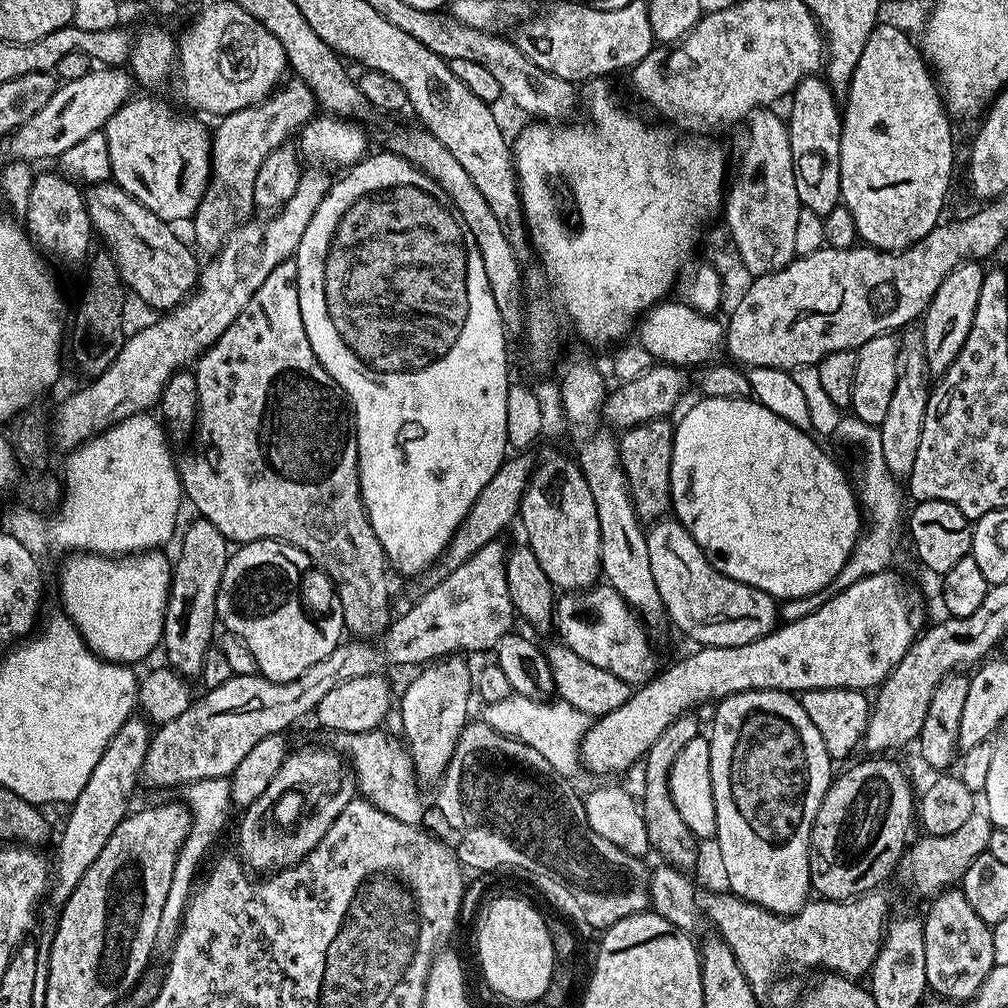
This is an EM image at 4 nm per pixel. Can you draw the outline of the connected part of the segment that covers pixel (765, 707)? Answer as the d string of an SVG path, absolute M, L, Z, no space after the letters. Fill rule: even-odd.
M754 690L753 692L739 692L733 696L727 696L725 700L719 701L715 705L716 713L712 716L712 736L707 737L708 745L710 746L710 774L712 775L712 789L714 790L714 802L716 803L716 835L714 837L714 845L720 851L720 864L724 867L724 876L728 879L726 884L727 891L731 892L734 896L740 896L748 904L757 904L762 906L766 910L770 910L774 914L779 916L792 916L798 909L803 908L805 904L809 903L810 900L810 889L812 888L812 879L810 878L810 866L808 865L808 854L810 851L810 845L812 842L812 827L816 821L816 815L818 810L822 806L822 798L826 794L826 790L834 779L834 761L832 755L826 750L826 742L822 740L822 734L818 734L818 726L814 726L814 722L810 722L810 714L806 714L806 710L800 705L799 699L793 693L790 692L779 692L778 690Z

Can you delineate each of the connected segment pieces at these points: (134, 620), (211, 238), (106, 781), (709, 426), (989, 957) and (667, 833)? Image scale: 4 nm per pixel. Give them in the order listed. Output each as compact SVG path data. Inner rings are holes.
M149 550L147 552L133 552L131 554L120 554L115 558L97 554L94 552L77 551L75 554L68 554L64 560L64 565L60 568L60 604L63 615L71 620L73 626L80 631L82 638L88 644L90 651L96 653L97 656L103 660L110 660L113 664L126 664L129 666L136 666L139 660L144 660L152 651L161 647L164 639L164 611L168 605L168 591L172 585L172 564L163 556L163 551Z
M299 78L290 80L257 104L223 117L217 123L220 125L211 133L212 173L208 175L208 185L190 221L192 236L197 244L195 247L201 253L219 252L224 239L251 217L248 215L256 208L254 181L258 179L258 169L262 162L289 139L288 131L291 128L299 130L317 115L318 105L314 94Z
M136 714L129 716L125 724L118 726L118 734L110 738L110 746L102 750L102 758L98 758L98 766L94 766L86 786L82 786L82 794L78 794L78 798L67 809L68 821L64 824L64 833L56 848L54 871L50 876L50 901L52 900L53 909L63 908L70 894L74 894L74 886L82 882L82 874L86 874L86 870L94 866L94 858L102 854L102 846L110 842L110 834L118 830L118 826L128 815L128 799L136 788L136 780L138 784L141 779L151 741L149 721Z
M700 398L700 401L680 421L678 419L675 421L672 437L674 446L670 458L671 511L674 513L675 519L680 521L680 525L694 538L694 542L698 542L698 546L714 566L714 570L718 570L746 586L775 596L780 602L803 596L813 596L815 592L824 592L831 585L834 577L842 570L842 566L846 566L856 545L856 539L860 537L862 509L849 473L847 476L815 444L817 441L807 431L792 426L790 422L786 422L785 418L780 418L766 406L757 402L737 402L730 398Z
M953 886L931 901L928 913L923 913L924 945L926 946L926 982L937 997L963 1002L986 982L986 974L994 962L992 929L978 914L974 914L963 891Z
M685 713L674 722L670 722L670 726L666 726L666 730L662 730L662 738L658 738L658 742L654 742L654 746L650 746L650 750L642 761L642 767L644 767L642 811L648 831L648 843L655 851L657 848L664 855L661 857L667 863L681 870L688 870L688 867L695 862L698 841L682 820L678 810L674 810L674 798L670 798L668 779L670 770L674 766L674 758L678 758L678 754L682 752L682 748L686 746L687 742L700 734L698 722L694 717L695 715L691 713Z

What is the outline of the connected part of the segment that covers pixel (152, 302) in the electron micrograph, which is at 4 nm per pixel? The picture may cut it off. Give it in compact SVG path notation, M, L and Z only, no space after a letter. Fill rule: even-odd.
M115 182L89 184L83 194L92 231L104 239L103 247L112 253L125 289L152 308L164 308L160 310L171 310L184 303L197 287L202 268L199 263L196 265L197 253L180 241L172 229L175 227L158 218L154 210L146 210L142 202L126 194Z

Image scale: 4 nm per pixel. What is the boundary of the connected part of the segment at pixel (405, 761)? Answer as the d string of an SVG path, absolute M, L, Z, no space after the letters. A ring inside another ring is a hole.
M375 728L358 734L337 732L331 737L330 744L347 759L363 799L369 800L378 810L390 814L390 818L398 818L398 822L416 824L416 815L420 812L421 785L416 779L416 773L412 771L412 756L399 739L396 741L390 733L384 731Z

